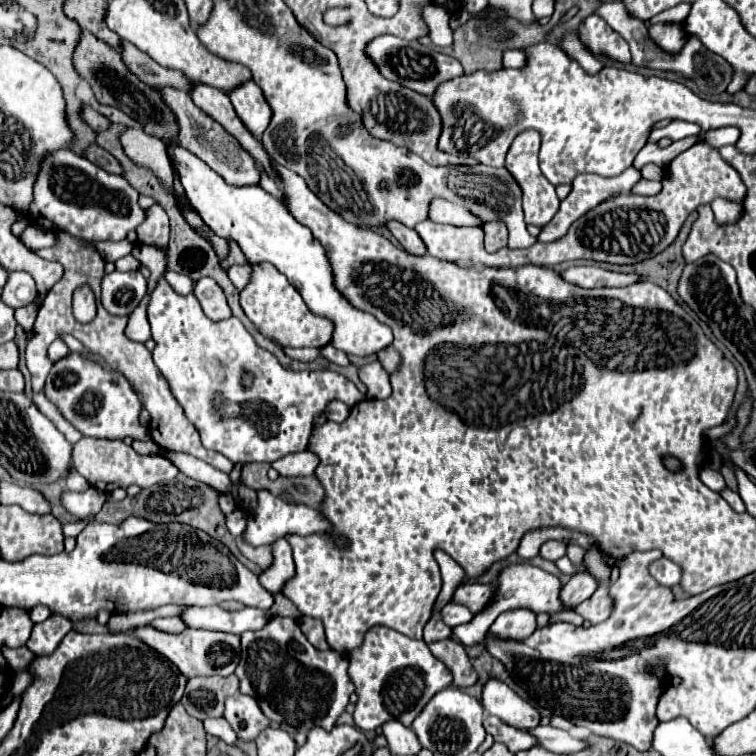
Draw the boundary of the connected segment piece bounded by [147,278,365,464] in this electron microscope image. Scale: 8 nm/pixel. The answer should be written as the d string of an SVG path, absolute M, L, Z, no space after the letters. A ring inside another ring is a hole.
M165 278L159 280L155 292L151 294L147 316L149 316L153 340L157 344L153 350L153 362L169 382L171 392L177 398L177 402L183 406L189 422L199 430L203 446L207 450L215 450L223 454L231 462L269 462L271 464L287 454L303 452L307 450L307 442L313 430L313 418L325 410L327 402L339 398L345 404L349 404L349 408L353 408L357 402L365 398L351 380L347 380L337 372L331 372L331 370L295 372L295 370L283 368L271 352L255 344L253 336L235 316L219 322L209 320L203 314L195 294L189 294L189 296L177 294ZM243 372L249 372L253 376L253 384L249 388L241 384Z

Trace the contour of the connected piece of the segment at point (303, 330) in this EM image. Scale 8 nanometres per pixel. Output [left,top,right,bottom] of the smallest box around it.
[241,264,333,348]

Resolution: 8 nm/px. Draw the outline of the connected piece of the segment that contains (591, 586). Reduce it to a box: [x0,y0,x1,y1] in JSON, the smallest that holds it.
[561,572,599,608]

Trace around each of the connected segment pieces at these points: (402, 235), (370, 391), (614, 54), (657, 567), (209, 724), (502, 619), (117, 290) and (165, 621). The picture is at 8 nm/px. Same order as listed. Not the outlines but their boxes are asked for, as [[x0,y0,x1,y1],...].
[[385,220,427,256],[359,362,391,398],[579,14,631,64],[649,558,681,586],[203,718,237,744],[489,608,535,640],[101,270,147,316],[151,618,185,634]]

